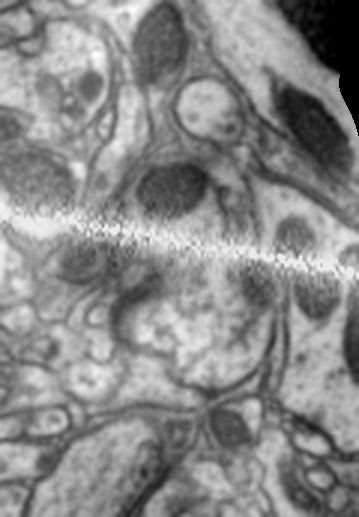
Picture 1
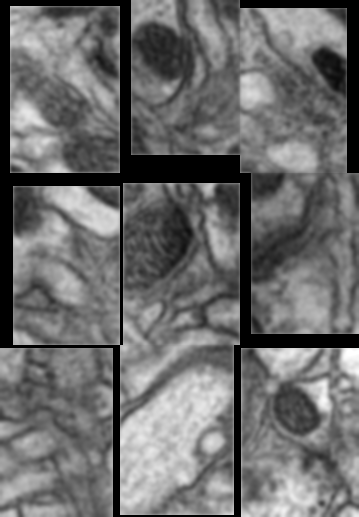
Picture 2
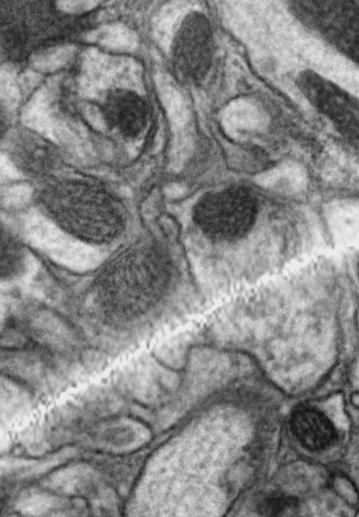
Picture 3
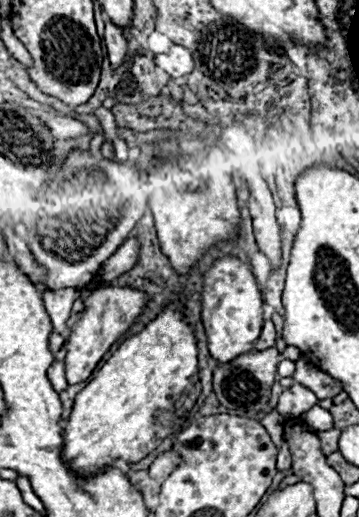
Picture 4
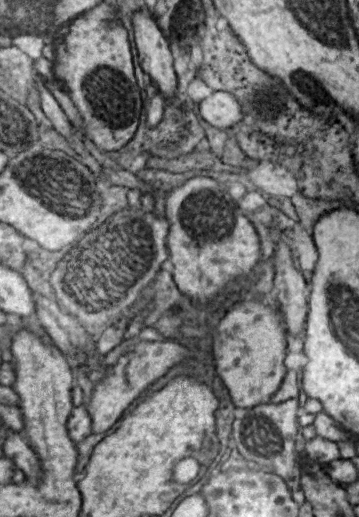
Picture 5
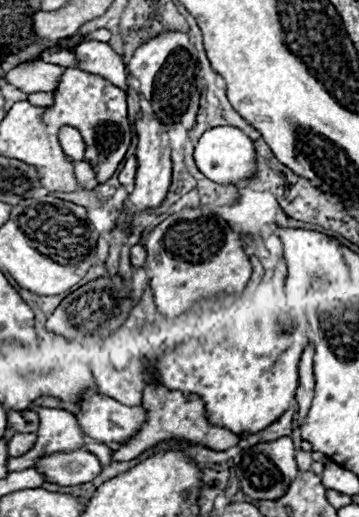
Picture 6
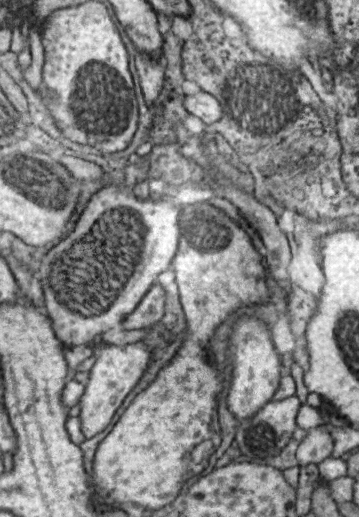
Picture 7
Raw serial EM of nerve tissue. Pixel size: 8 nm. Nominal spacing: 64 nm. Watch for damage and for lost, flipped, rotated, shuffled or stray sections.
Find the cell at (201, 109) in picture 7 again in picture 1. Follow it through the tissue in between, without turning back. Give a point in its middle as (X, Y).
(207, 109)

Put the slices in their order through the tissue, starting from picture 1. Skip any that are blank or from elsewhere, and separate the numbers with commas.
1, 6, 3, 2, 5, 4, 7

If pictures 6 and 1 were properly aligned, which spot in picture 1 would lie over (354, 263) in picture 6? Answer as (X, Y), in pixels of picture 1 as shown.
(329, 218)

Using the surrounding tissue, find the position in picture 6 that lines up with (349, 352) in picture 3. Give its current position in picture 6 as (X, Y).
(302, 398)

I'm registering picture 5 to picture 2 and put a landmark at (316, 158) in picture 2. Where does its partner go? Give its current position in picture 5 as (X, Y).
(294, 177)

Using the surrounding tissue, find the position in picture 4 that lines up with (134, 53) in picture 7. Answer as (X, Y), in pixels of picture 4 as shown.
(97, 6)

